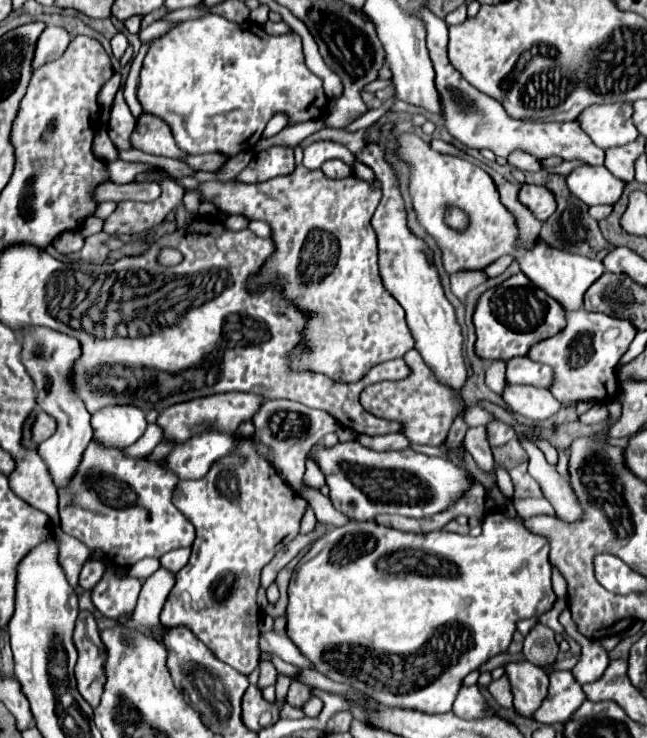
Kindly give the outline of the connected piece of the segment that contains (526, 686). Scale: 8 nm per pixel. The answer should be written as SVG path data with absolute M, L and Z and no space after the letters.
M511 662L505 664L505 672L513 686L515 712L523 718L533 720L533 714L541 706L549 686L545 670L529 662Z

